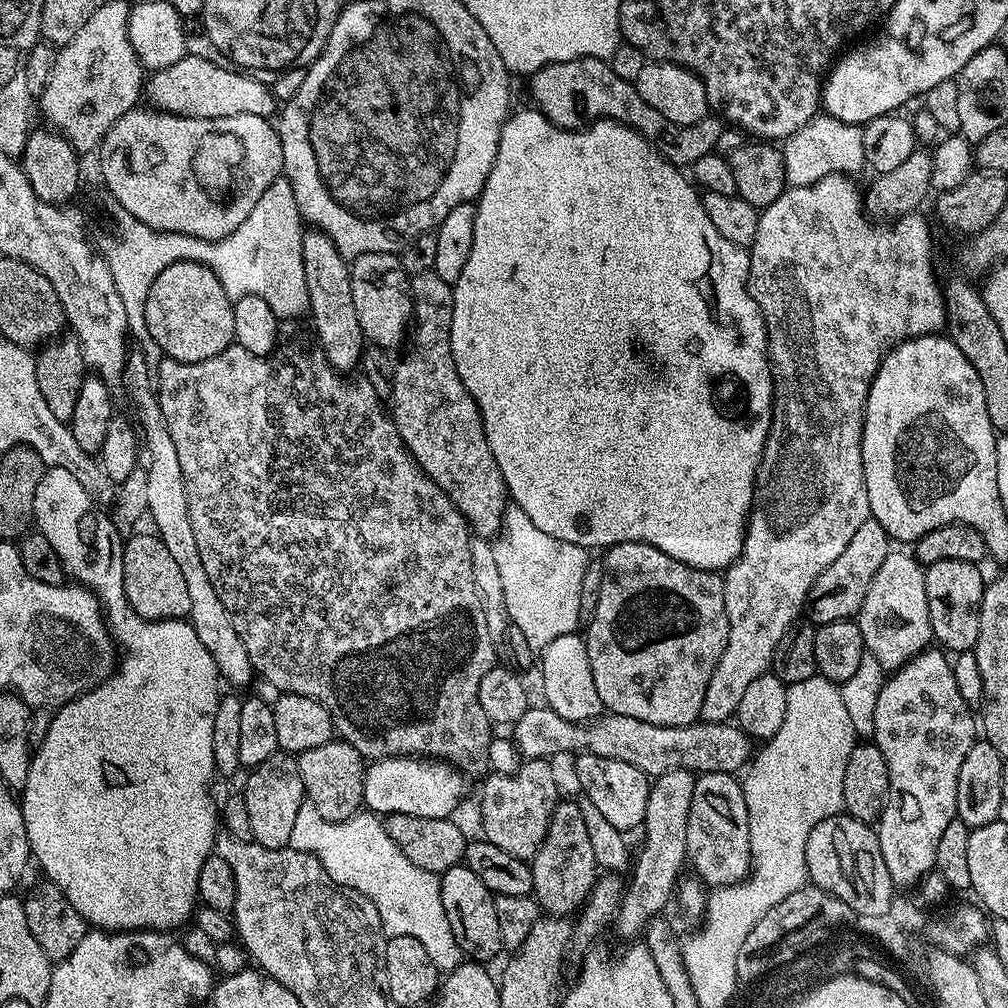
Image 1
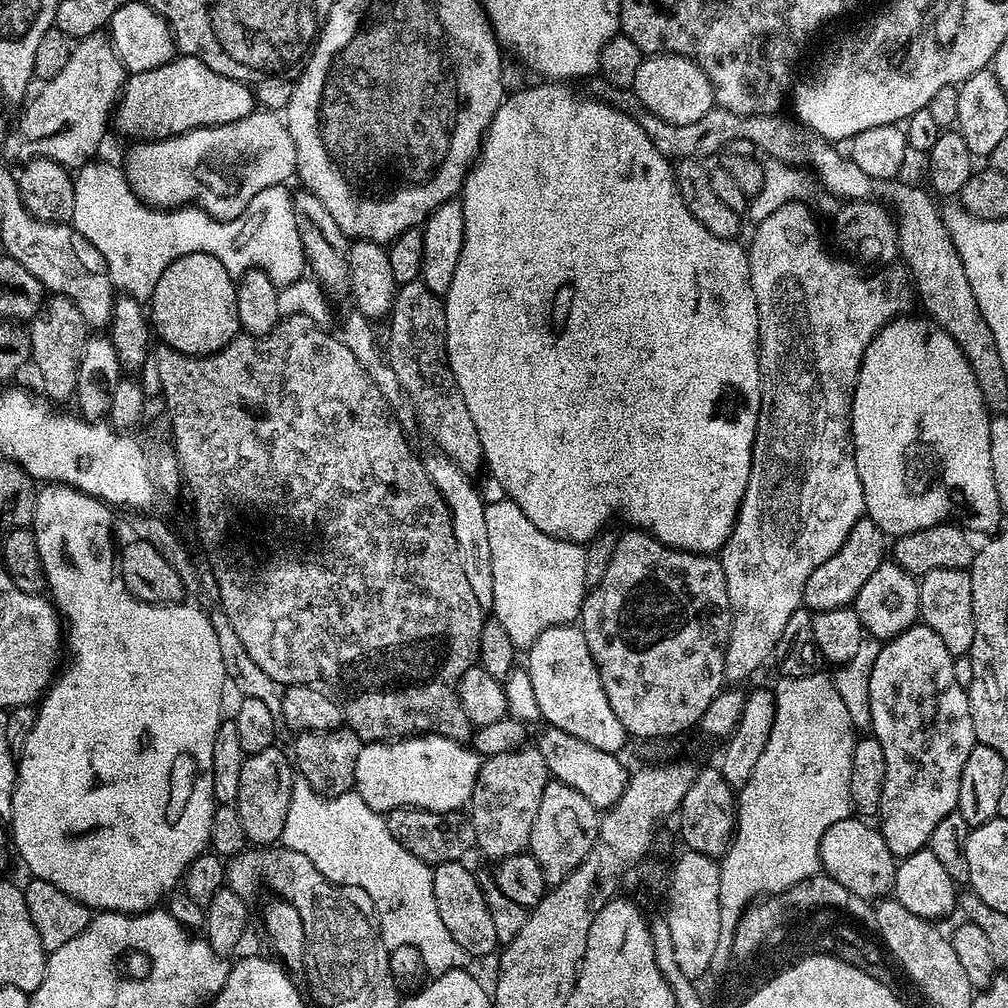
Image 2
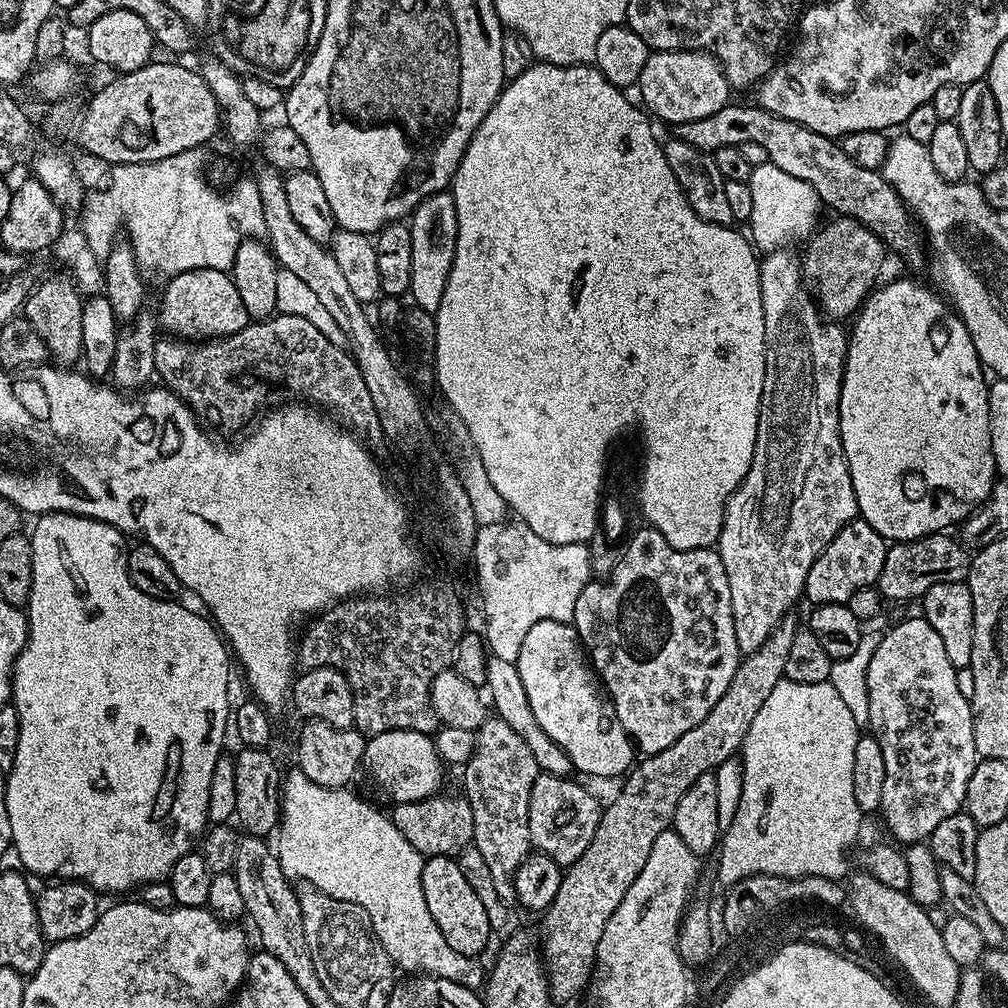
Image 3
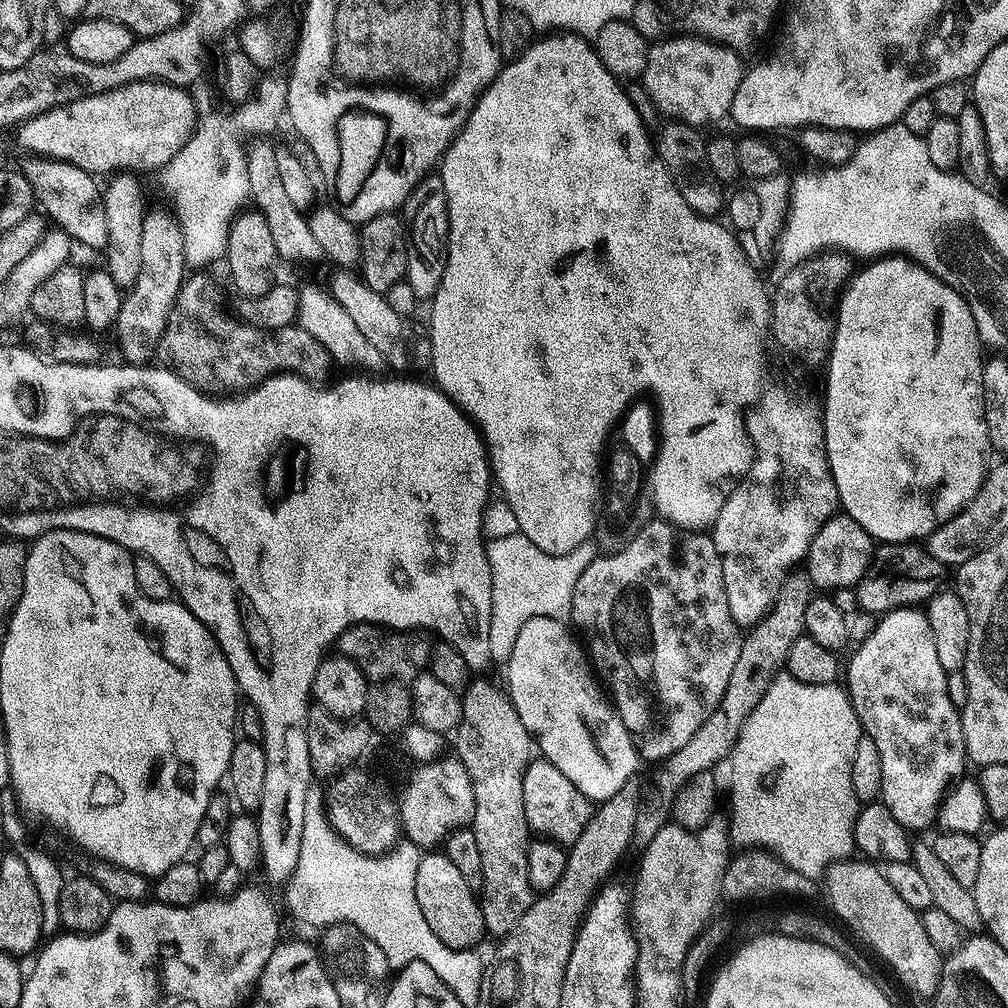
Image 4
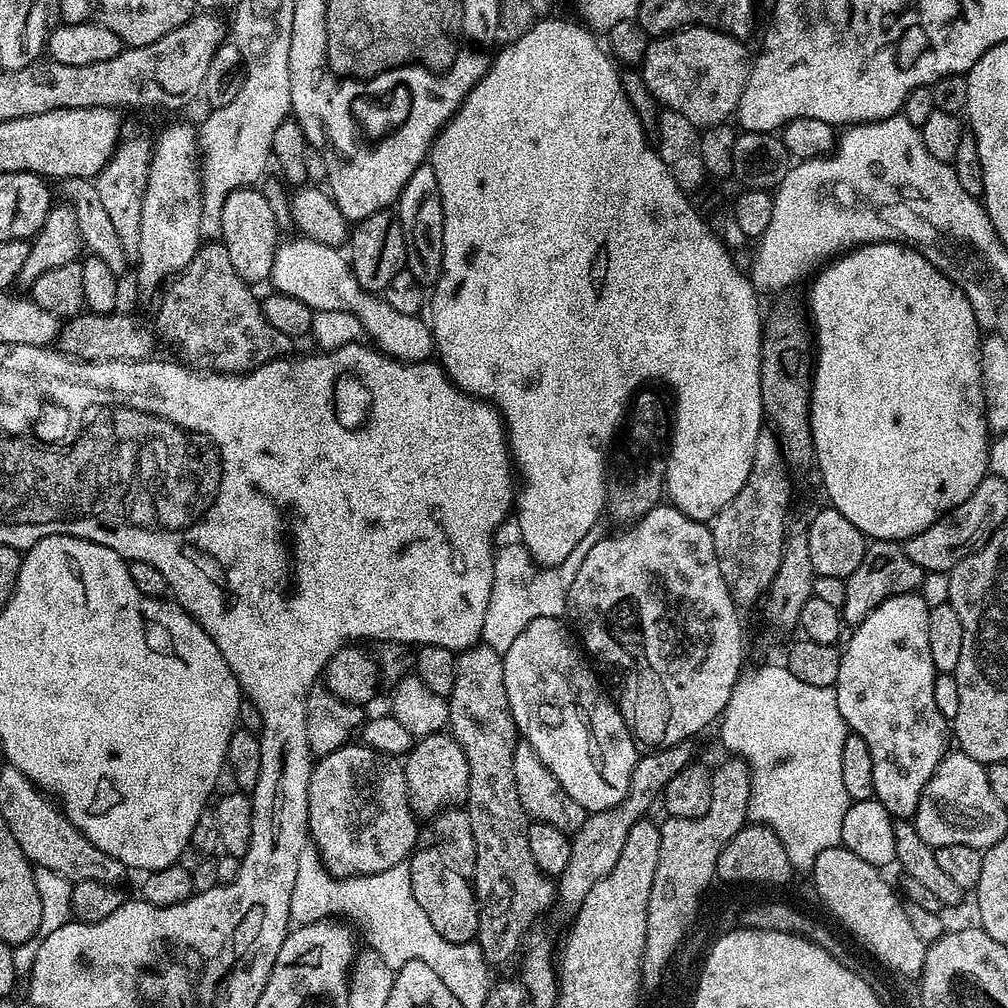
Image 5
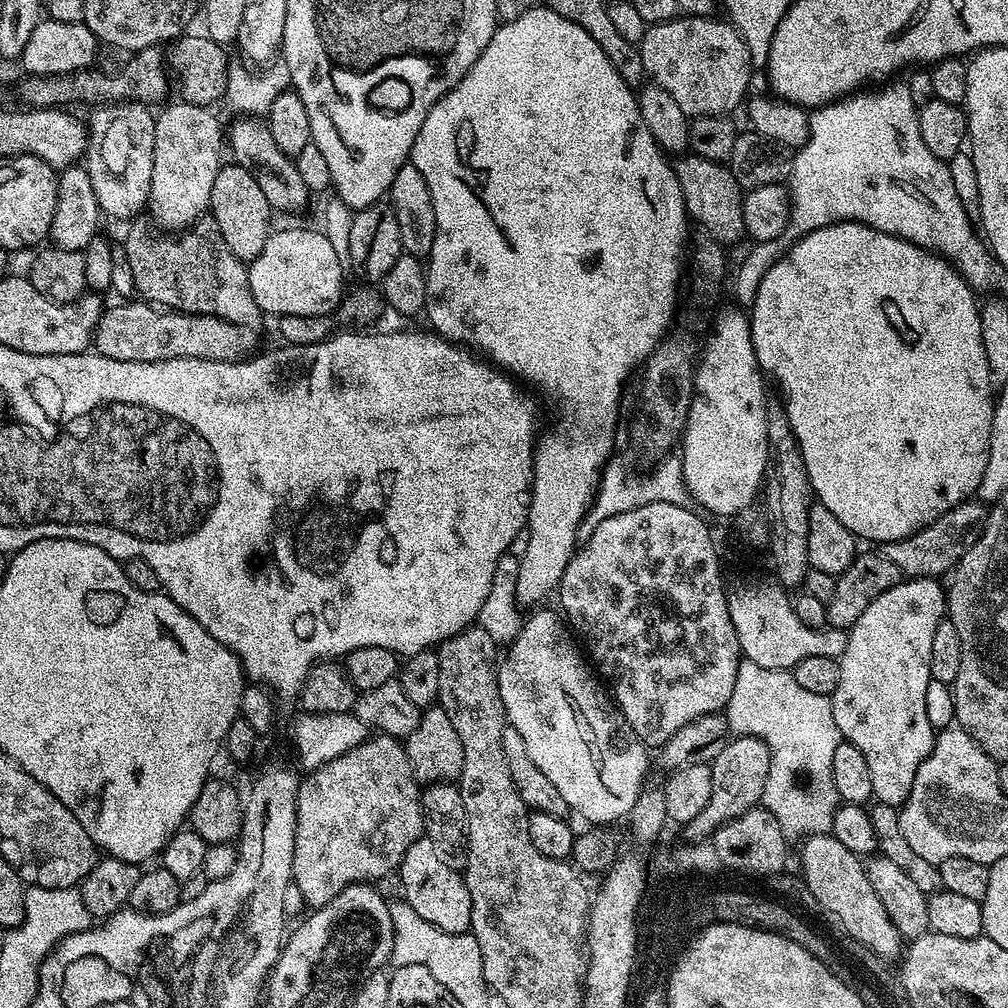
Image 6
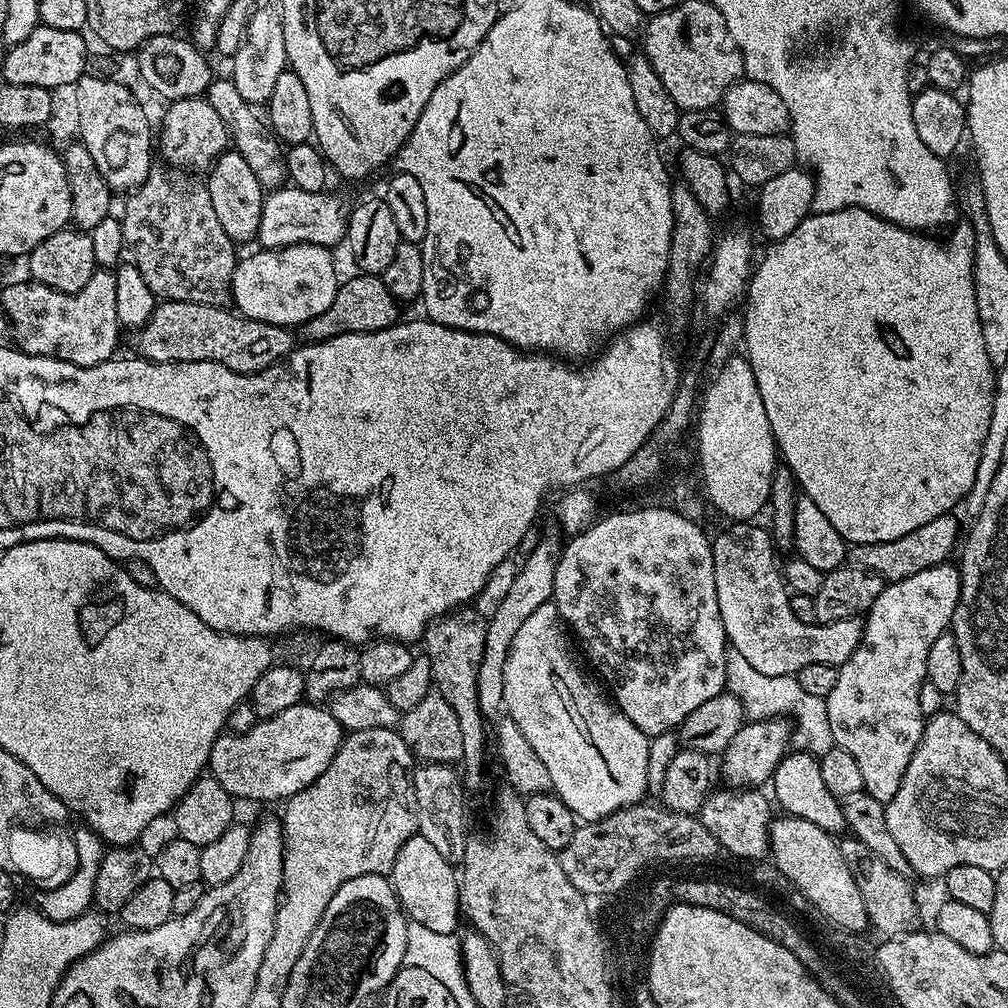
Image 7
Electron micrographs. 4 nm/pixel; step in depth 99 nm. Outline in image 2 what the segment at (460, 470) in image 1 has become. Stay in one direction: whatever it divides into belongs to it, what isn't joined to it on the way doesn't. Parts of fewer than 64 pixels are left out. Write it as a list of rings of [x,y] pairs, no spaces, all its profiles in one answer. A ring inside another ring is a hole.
[[[419,279],[409,284],[402,284],[397,287],[396,295],[392,297],[392,310],[387,317],[388,323],[388,348],[386,344],[386,355],[390,362],[390,370],[394,370],[394,374],[398,374],[398,382],[400,383],[400,390],[403,399],[408,399],[408,404],[412,407],[412,412],[416,415],[416,420],[420,423],[420,428],[429,436],[430,439],[436,443],[435,447],[443,452],[445,456],[449,456],[454,463],[458,465],[467,474],[475,474],[479,468],[484,464],[484,455],[482,454],[482,442],[478,442],[478,430],[474,430],[474,418],[470,418],[470,410],[466,410],[466,402],[462,402],[462,394],[458,390],[458,386],[452,377],[452,371],[448,365],[448,339],[446,338],[446,314],[444,313],[444,301],[441,297],[435,296],[428,287],[425,286],[424,281]]]

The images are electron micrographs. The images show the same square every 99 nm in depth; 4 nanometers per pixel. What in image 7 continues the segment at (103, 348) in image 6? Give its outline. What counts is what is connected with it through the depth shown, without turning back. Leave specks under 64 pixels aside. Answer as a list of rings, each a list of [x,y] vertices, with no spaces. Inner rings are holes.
[[[170,300],[163,301],[159,303],[155,310],[153,311],[151,317],[149,317],[145,326],[141,327],[139,331],[138,338],[138,346],[141,350],[139,352],[145,359],[152,361],[152,363],[156,364],[174,364],[178,361],[210,361],[210,362],[218,362],[222,366],[226,366],[230,370],[234,370],[235,372],[261,372],[262,370],[266,370],[271,364],[278,364],[281,360],[285,359],[287,356],[292,353],[292,349],[294,347],[294,341],[292,341],[292,334],[294,336],[293,329],[291,327],[284,327],[278,324],[271,324],[266,321],[258,321],[258,320],[249,320],[244,315],[241,315],[240,312],[236,310],[231,310],[231,312],[227,312],[229,309],[224,306],[215,306],[208,302],[196,301],[194,303],[188,303],[185,300]]]

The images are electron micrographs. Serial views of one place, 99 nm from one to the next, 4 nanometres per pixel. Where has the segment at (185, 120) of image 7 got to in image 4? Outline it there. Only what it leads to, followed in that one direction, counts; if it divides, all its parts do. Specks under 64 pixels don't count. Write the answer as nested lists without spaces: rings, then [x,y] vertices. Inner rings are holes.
[[[149,211],[142,222],[142,266],[138,269],[138,282],[123,293],[124,301],[118,310],[114,325],[116,344],[120,347],[123,363],[148,366],[156,356],[156,347],[166,330],[170,310],[186,279],[184,243],[180,225],[167,211]]]

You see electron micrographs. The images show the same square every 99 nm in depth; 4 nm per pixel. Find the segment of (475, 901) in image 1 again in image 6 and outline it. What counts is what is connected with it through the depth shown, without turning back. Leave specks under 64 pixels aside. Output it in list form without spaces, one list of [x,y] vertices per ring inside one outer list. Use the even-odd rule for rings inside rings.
[[[427,838],[416,840],[402,858],[399,876],[400,888],[404,891],[403,903],[411,906],[418,918],[426,918],[430,926],[438,926],[438,930],[446,934],[462,934],[471,929],[470,890],[466,890],[463,875],[454,866],[446,866],[434,842]]]

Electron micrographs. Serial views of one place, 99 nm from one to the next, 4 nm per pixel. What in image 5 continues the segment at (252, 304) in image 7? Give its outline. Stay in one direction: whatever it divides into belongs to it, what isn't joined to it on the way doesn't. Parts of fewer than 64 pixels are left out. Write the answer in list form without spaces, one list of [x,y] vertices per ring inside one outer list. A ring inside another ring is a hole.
[[[296,236],[294,240],[285,239],[281,241],[280,244],[277,245],[275,258],[274,258],[274,266],[271,268],[270,274],[270,282],[273,283],[275,288],[273,288],[277,293],[281,295],[298,298],[299,301],[303,302],[308,308],[312,309],[312,311],[330,311],[330,310],[338,310],[338,311],[348,311],[352,313],[353,316],[360,322],[363,333],[369,338],[369,336],[374,340],[373,345],[377,348],[377,351],[380,351],[385,356],[391,357],[393,360],[402,360],[408,363],[412,363],[414,361],[422,361],[429,359],[434,352],[434,345],[432,343],[432,332],[431,332],[431,325],[420,316],[408,315],[408,314],[401,314],[398,310],[394,309],[394,307],[390,306],[389,303],[384,301],[383,297],[376,295],[375,293],[370,293],[368,291],[364,291],[362,286],[358,285],[358,280],[353,274],[352,265],[349,262],[349,259],[344,255],[341,255],[342,252],[337,248],[332,248],[326,246],[324,243],[314,242],[312,239],[308,237],[301,237]]]

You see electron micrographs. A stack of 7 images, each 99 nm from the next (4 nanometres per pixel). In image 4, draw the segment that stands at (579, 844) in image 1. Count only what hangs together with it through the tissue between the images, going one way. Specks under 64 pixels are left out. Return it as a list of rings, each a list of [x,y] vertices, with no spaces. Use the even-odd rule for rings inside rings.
[[[543,758],[533,759],[522,778],[522,806],[526,810],[526,822],[529,829],[537,837],[547,838],[565,846],[571,846],[582,834],[582,830],[586,830],[586,822],[590,822],[594,811],[593,801],[588,800],[586,794],[582,794],[582,790],[578,790],[578,786],[574,786],[574,782],[566,778],[566,774],[562,774],[558,766],[554,766]]]

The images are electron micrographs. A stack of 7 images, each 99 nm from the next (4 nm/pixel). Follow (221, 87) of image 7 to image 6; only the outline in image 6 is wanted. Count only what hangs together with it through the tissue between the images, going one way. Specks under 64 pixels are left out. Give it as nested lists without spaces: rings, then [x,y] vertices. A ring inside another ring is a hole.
[[[236,118],[226,132],[226,140],[232,144],[231,159],[237,164],[243,164],[251,171],[252,177],[258,182],[262,194],[266,194],[266,202],[277,213],[296,212],[308,204],[310,191],[296,169],[295,159],[284,156],[282,150],[274,143],[274,134],[270,134],[267,123],[260,118]]]

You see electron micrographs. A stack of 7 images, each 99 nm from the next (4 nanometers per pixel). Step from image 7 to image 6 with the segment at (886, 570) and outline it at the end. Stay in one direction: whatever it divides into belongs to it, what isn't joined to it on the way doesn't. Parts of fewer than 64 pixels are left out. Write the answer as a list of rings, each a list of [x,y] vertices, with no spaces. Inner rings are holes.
[[[969,498],[954,506],[942,518],[927,524],[922,530],[910,534],[901,540],[890,540],[883,545],[882,555],[890,558],[894,566],[908,578],[940,578],[951,573],[956,563],[974,546],[982,534],[984,522],[988,518],[988,508],[979,499]]]

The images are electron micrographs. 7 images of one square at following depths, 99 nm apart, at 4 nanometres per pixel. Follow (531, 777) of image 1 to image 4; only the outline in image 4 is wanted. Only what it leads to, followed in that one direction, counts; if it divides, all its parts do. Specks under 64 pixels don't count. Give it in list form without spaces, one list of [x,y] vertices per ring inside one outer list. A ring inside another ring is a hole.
[[[488,678],[473,679],[468,687],[463,689],[460,702],[462,714],[460,715],[459,724],[454,729],[454,737],[456,736],[454,755],[457,760],[462,761],[466,766],[466,774],[470,774],[470,782],[474,790],[474,818],[472,819],[470,827],[474,838],[478,842],[478,854],[482,854],[482,882],[484,884],[478,889],[478,899],[480,909],[484,915],[484,927],[489,933],[497,932],[497,934],[503,934],[518,922],[518,918],[522,918],[522,914],[526,914],[526,910],[530,907],[534,899],[534,893],[530,886],[530,874],[526,874],[526,854],[528,853],[528,845],[530,843],[530,829],[526,822],[526,810],[522,806],[522,778],[526,774],[529,764],[534,759],[534,741],[530,733],[526,730],[526,726],[522,726],[522,718],[518,718],[518,710],[514,710],[512,700],[509,698],[507,691],[501,685],[499,688],[498,685],[491,684],[490,681],[484,679]]]

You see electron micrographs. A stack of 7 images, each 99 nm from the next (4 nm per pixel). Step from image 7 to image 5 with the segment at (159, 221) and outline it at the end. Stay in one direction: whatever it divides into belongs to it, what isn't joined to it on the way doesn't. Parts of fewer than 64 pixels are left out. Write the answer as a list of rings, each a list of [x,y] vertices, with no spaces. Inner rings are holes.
[[[223,242],[201,243],[194,258],[167,281],[163,292],[164,297],[156,308],[155,331],[158,336],[160,331],[160,336],[166,343],[176,344],[176,352],[181,356],[177,357],[187,367],[205,372],[243,374],[255,368],[257,364],[268,364],[274,359],[287,357],[293,351],[293,337],[282,334],[282,330],[274,330],[274,326],[266,322],[258,296],[256,300],[255,294],[252,293],[255,291],[244,283],[234,266],[230,266]]]

